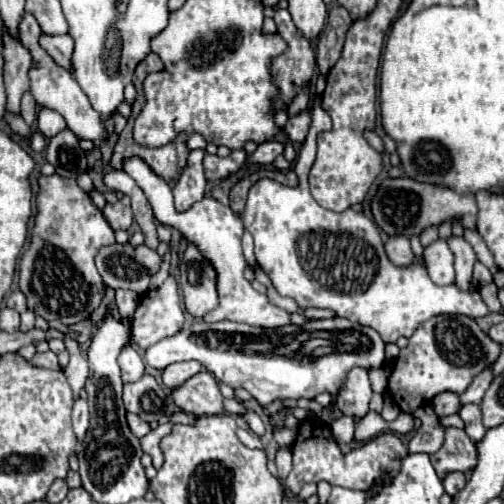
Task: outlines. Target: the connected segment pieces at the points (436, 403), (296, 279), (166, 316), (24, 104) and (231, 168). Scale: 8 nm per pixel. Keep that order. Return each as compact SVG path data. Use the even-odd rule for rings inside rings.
M441 392L431 400L431 406L437 416L449 416L459 412L459 396L455 392Z
M317 96L311 110L309 136L297 156L299 184L289 188L271 178L257 180L249 188L247 204L241 214L243 226L255 240L257 262L271 278L277 292L293 298L301 310L327 308L337 316L369 326L377 330L387 344L397 342L401 336L411 338L425 320L439 314L487 316L489 310L477 290L461 292L457 286L433 284L423 262L413 262L405 268L391 264L383 250L377 224L361 212L351 208L333 212L315 202L309 192L307 174L317 152L317 132L325 128L331 128L331 118L321 108L321 98Z
M169 276L157 290L149 290L141 296L141 302L131 320L131 338L139 348L173 336L183 326L183 308L177 282Z
M27 92L21 100L21 118L27 122L27 124L33 124L35 118L37 118L37 102L33 100L31 92Z
M235 150L227 158L207 154L205 156L205 178L207 180L223 180L229 174L237 172L243 164L245 164L245 152L243 150Z

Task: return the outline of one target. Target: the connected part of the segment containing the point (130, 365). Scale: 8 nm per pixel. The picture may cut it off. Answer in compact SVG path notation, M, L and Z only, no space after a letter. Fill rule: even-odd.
M125 346L123 352L119 354L119 368L121 368L123 382L137 382L145 372L143 358L131 346Z

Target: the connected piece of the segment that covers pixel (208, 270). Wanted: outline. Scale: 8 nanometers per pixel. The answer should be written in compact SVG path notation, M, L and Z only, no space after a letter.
M189 244L181 260L181 290L185 308L191 316L201 318L219 304L215 278L217 272L213 264L195 244Z

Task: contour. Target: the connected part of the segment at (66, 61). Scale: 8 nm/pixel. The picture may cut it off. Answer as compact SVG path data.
M43 34L41 46L47 48L47 52L53 56L53 60L57 60L57 64L61 64L69 72L73 72L73 68L71 68L73 40L71 40L69 34L65 34L65 36L47 36L47 34Z

